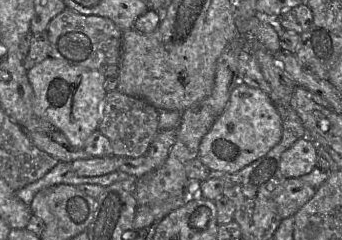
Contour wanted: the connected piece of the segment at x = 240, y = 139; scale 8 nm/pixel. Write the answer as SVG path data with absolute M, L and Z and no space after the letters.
M237 82L224 111L202 138L198 158L214 174L232 174L264 156L281 136L281 119L270 97L260 89Z

